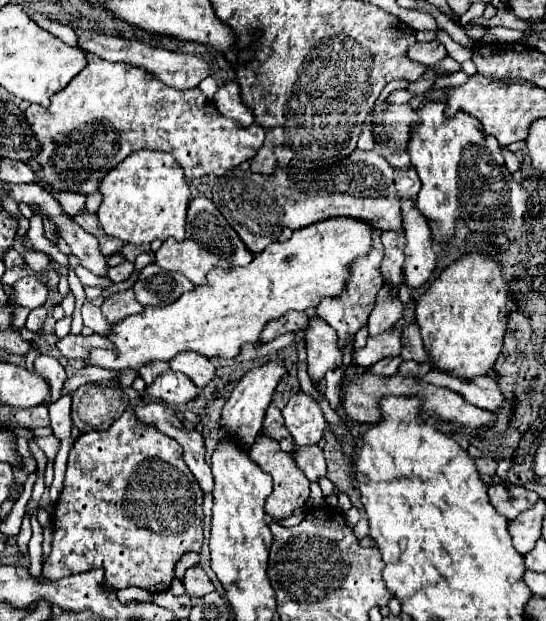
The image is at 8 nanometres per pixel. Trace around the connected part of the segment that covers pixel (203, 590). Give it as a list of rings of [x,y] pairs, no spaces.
[[[193,566],[185,572],[183,576],[183,586],[187,590],[189,596],[205,596],[209,592],[213,592],[213,582],[207,578],[207,574],[199,568],[199,566]]]

